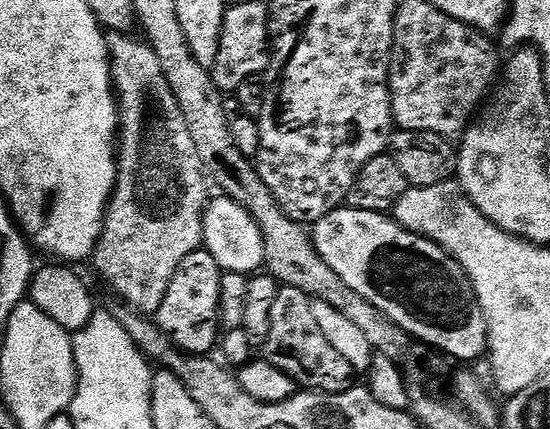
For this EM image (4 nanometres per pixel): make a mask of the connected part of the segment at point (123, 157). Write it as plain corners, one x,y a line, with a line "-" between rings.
127,33
110,34
107,42
109,54
111,84
117,98
117,168
115,170
114,188
110,193
110,200
107,203
105,216
102,222
102,229
98,234
98,241
95,244
93,262
95,269
103,276
103,281
123,300
132,310
154,311
158,309
161,299
169,285
169,279
173,277
177,267
193,252
196,252
203,243
203,210
209,201
208,182
199,164
199,156
195,153
193,141
189,139
189,129
185,127
185,121
181,115
181,109
177,107
177,101
173,99
173,93
169,87
165,75
161,71
161,63
157,63
157,55
151,50
146,40
134,41

